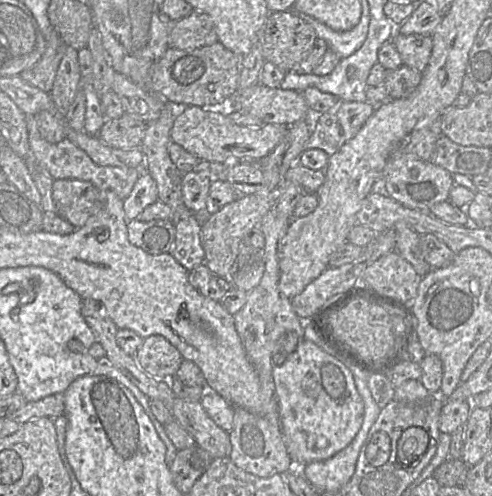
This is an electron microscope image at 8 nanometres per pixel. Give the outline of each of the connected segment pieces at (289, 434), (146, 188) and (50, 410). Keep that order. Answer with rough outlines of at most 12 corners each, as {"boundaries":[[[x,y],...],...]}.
{"boundaries":[[[301,338],[272,378],[295,467],[353,441],[364,403]],[[143,171],[123,200],[127,220],[158,200],[157,184]],[[64,393],[27,402],[7,418],[22,425],[64,415]]]}

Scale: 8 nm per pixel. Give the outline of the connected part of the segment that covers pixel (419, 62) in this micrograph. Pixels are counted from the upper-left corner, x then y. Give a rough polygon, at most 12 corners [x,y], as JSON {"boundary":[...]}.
{"boundary":[[402,35],[390,42],[403,65],[420,73],[432,53],[432,35]]}

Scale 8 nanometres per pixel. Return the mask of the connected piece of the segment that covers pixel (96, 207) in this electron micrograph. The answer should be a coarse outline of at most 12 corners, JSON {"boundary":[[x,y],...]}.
{"boundary":[[54,180],[55,213],[81,228],[101,210],[89,181]]}

